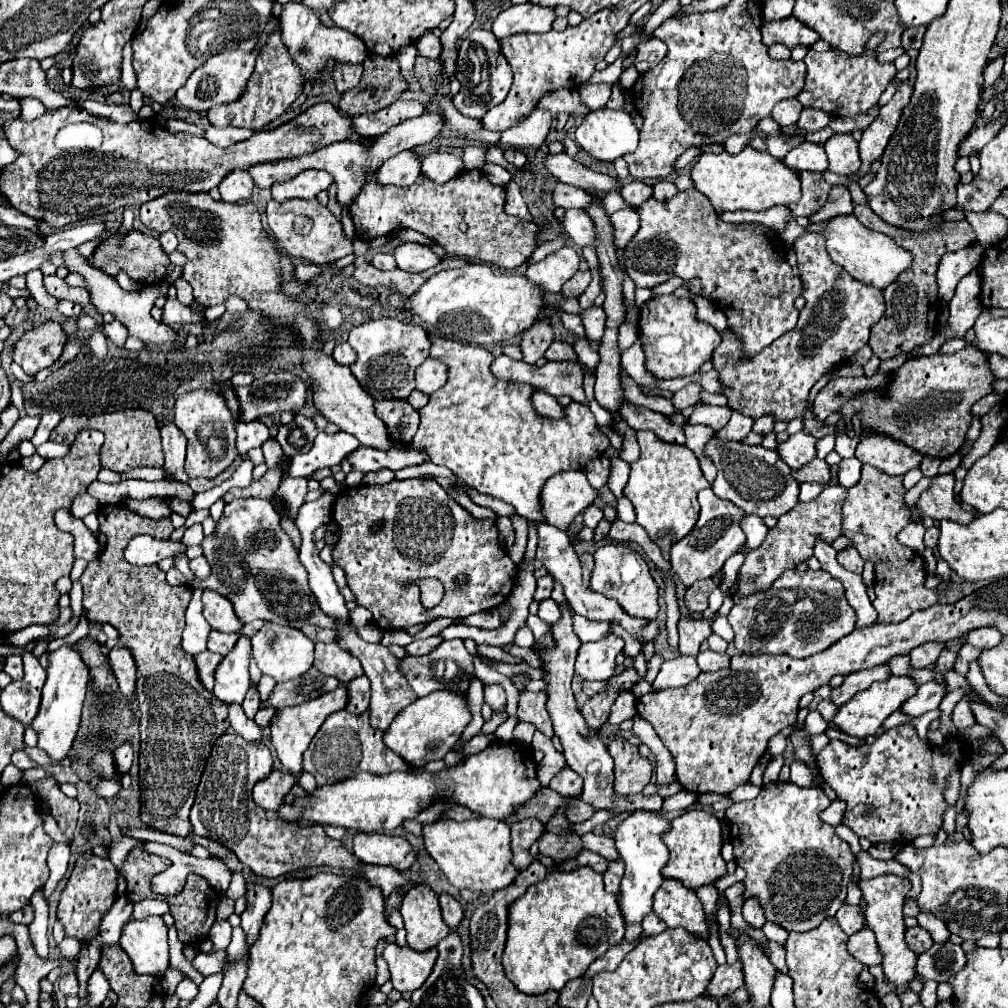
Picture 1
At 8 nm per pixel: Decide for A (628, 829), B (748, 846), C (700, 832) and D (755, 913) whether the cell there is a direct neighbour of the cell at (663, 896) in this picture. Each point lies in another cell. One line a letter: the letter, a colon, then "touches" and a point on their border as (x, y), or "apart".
A: touches (655, 893)
B: apart
C: touches (679, 882)
D: apart

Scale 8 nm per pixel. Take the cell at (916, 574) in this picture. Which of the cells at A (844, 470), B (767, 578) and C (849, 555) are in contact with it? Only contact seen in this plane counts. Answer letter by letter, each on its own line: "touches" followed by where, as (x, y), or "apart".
A: touches (859, 478)
B: touches (841, 512)
C: touches (858, 552)

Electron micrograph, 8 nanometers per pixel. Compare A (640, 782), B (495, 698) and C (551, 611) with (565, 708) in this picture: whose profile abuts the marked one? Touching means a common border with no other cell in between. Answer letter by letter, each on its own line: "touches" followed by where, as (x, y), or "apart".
A: touches (614, 776)
B: apart
C: touches (558, 618)

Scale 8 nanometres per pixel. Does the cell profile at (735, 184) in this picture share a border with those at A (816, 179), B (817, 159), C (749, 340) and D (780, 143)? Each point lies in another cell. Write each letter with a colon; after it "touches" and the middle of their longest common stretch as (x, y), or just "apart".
A: touches (800, 192)
B: touches (789, 166)
C: touches (707, 200)
D: touches (774, 155)

